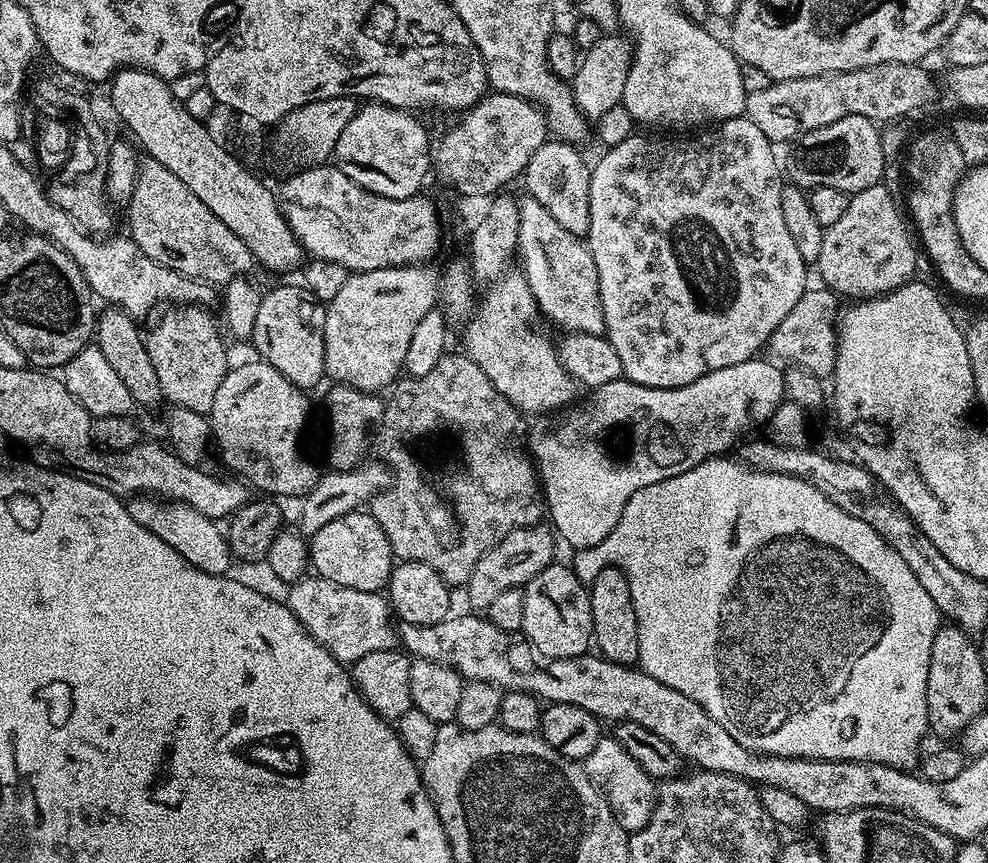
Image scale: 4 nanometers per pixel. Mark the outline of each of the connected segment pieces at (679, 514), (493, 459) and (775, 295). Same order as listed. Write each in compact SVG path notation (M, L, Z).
M713 458L700 463L700 476L688 476L688 496L684 494L684 490L680 486L682 474L678 474L674 478L666 478L666 482L654 482L654 486L646 486L642 490L638 490L638 494L634 494L634 498L630 498L630 502L626 502L614 530L610 530L610 534L606 534L606 538L602 538L602 542L598 542L598 546L581 548L573 555L576 557L570 560L572 573L579 580L590 582L594 578L598 578L598 574L602 574L602 570L607 568L621 568L624 571L630 582L630 598L638 622L638 667L640 671L650 674L650 678L658 678L658 682L662 682L666 686L674 686L674 690L686 694L686 698L694 698L694 702L698 702L698 706L702 706L702 710L706 710L706 714L710 714L710 718L714 718L714 722L718 722L718 726L724 727L735 740L742 742L742 746L746 746L746 750L758 752L761 756L793 756L811 760L861 760L867 764L888 764L891 768L901 770L915 769L915 764L916 767L918 764L916 751L920 748L920 739L924 735L927 737L930 732L926 684L930 678L930 658L934 638L940 633L942 627L942 613L936 609L934 598L930 598L930 594L926 594L926 590L922 590L922 582L918 582L918 578L914 578L914 570L910 570L910 566L906 566L906 558L902 558L902 554L898 554L898 550L891 548L882 538L882 534L878 534L878 530L874 530L869 524L850 514L846 514L838 506L834 506L834 502L830 502L830 498L826 498L826 494L822 494L822 490L814 490L814 486L810 486L810 482L804 482L797 476L757 472L735 459L733 459L734 461L724 459L728 458Z
M446 354L440 359L438 366L434 366L434 370L430 370L430 374L401 379L391 389L391 392L393 391L392 397L387 397L386 400L384 422L374 441L378 452L380 448L379 459L390 469L391 483L389 487L385 488L383 492L377 493L370 501L371 514L378 522L378 526L382 526L382 530L392 547L393 557L400 560L426 562L426 566L434 566L434 570L438 570L440 577L449 586L467 585L478 558L482 558L482 554L486 554L486 550L490 550L502 538L506 538L506 534L510 534L515 528L525 528L531 524L541 523L546 516L546 505L540 487L540 478L526 447L526 424L520 421L523 420L522 413L496 389L494 382L490 382L490 378L486 378L484 371L467 354L459 355Z
M747 115L721 120L701 132L704 132L701 136L676 134L673 140L663 140L660 134L633 134L626 138L626 142L618 142L618 146L607 149L603 153L605 156L590 168L590 226L586 243L594 258L594 266L598 266L598 294L602 298L604 335L608 337L610 346L618 350L618 358L622 358L623 379L633 380L642 386L686 386L714 370L738 366L738 362L753 359L759 353L756 351L767 345L778 322L782 322L782 318L794 310L798 298L802 298L810 284L809 269L802 254L798 254L794 238L790 238L790 230L786 230L786 221L782 218L782 190L786 180L780 177L780 164L776 161L777 149L772 141L766 138L766 134L762 134L762 130L758 130L758 126L754 126L754 122L748 120Z

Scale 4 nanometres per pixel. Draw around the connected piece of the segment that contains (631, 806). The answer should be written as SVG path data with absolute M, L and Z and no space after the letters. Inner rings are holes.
M612 734L601 735L598 746L590 750L582 763L590 782L604 796L610 810L618 818L618 826L622 826L629 834L642 830L656 805L657 781L648 776L646 770L642 770L642 766L638 766L638 762L634 762L634 758L626 754L626 750L622 750Z

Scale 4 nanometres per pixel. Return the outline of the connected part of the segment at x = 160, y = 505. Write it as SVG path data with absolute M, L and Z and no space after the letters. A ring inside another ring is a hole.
M133 496L127 501L128 513L138 526L146 526L150 534L158 534L166 546L174 546L190 566L211 576L222 576L234 564L232 547L228 545L225 529L217 521L199 512L194 506L180 504L176 500L161 500L155 496Z

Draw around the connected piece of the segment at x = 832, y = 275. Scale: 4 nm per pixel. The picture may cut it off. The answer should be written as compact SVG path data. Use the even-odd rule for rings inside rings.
M881 182L861 192L851 193L842 218L838 218L834 226L824 229L822 254L818 254L815 267L820 268L820 276L825 280L821 281L841 297L883 296L886 292L901 288L915 277L912 275L916 272L917 245L901 205L896 205L886 185Z

